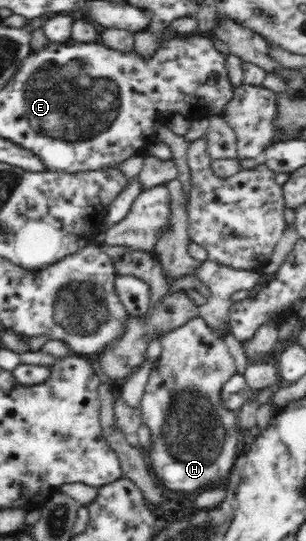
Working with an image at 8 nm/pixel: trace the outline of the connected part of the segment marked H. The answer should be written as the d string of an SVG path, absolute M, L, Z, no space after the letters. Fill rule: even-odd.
M200 316L167 332L160 341L162 345L160 366L150 371L139 402L143 422L152 430L154 440L148 458L164 487L170 488L170 491L194 495L224 485L229 470L233 470L239 455L236 450L238 433L241 431L239 420L236 420L236 412L230 412L224 406L220 396L224 382L228 382L230 377L236 374L236 362L226 347L223 335L214 332Z

